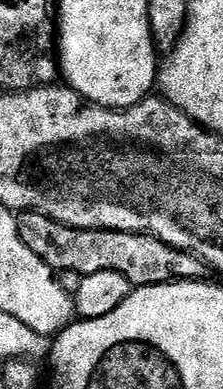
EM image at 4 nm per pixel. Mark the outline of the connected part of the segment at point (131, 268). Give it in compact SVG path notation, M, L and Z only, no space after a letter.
M25 210L16 219L18 224L18 236L22 236L22 244L34 252L53 271L69 270L79 274L93 274L94 272L122 272L126 280L133 287L161 286L167 282L190 282L205 277L206 267L204 261L195 258L193 254L187 254L173 246L167 246L162 240L151 238L149 234L127 234L117 230L79 230L73 226L64 226L61 222L55 222L50 216L36 214L32 210Z

